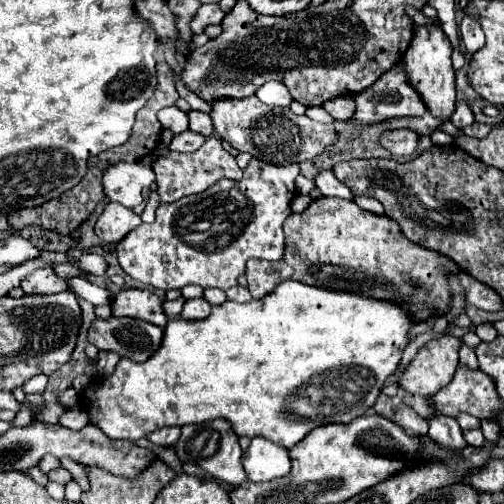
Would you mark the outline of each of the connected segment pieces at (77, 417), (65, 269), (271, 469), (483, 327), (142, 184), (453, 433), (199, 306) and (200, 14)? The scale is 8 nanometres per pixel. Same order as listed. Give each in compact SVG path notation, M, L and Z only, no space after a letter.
M71 407L61 415L59 423L69 429L83 429L89 423L89 415L81 407Z
M70 263L54 265L53 270L60 278L65 280L69 280L73 277L83 276L81 270Z
M253 437L249 449L243 455L243 467L247 479L253 483L283 477L291 469L289 451L281 445L273 445L273 441L265 437Z
M485 321L485 323L477 325L477 327L475 327L475 333L477 333L477 337L479 337L481 341L485 341L485 343L491 343L491 341L497 339L497 331L495 331L495 327L493 327L491 321Z
M115 163L103 175L105 195L125 207L135 207L143 201L141 191L155 181L153 165L145 163Z
M435 415L429 419L429 437L451 449L463 449L463 445L467 445L457 419L447 415Z
M189 299L189 301L183 305L181 319L185 319L185 321L201 321L201 319L205 319L209 313L211 313L211 305L209 305L205 299Z
M201 5L189 23L191 33L201 35L205 31L205 27L219 25L223 21L223 17L225 17L225 13L219 9L219 5Z

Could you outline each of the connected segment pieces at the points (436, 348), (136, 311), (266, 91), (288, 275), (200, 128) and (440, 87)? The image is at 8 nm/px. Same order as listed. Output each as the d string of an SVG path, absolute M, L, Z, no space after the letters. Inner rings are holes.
M453 335L431 339L409 363L399 385L413 395L431 397L445 387L459 365L459 347L463 341Z
M123 289L123 291L119 291L111 303L111 309L113 309L115 317L143 319L143 321L159 325L159 327L165 327L169 321L163 311L163 301L149 289L145 289L145 291Z
M277 81L265 83L255 95L257 95L263 103L267 103L269 107L289 107L289 103L293 101L293 97L289 95L287 87L285 87L283 83L277 83Z
M337 197L315 199L303 213L289 215L283 223L283 231L283 261L247 261L247 289L251 291L253 299L263 299L279 283L295 279L315 287L393 299L399 305L407 305L417 321L425 321L433 315L445 315L449 309L449 285L445 275L449 271L459 273L459 267L449 257L407 241L395 221L363 211L355 201ZM401 273L411 275L415 287L405 283Z
M191 109L187 115L189 115L191 131L203 133L205 137L211 137L211 135L215 133L215 131L213 131L213 121L211 121L209 113L203 113L203 111L195 111L195 109Z
M437 25L415 27L413 41L403 55L411 85L421 93L427 109L441 119L449 119L455 109L455 71L451 65L451 55L453 55L453 45L445 35L445 31Z

